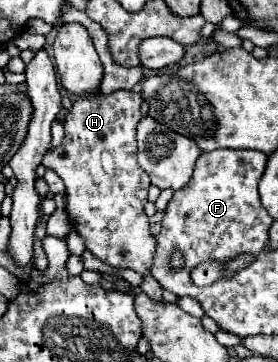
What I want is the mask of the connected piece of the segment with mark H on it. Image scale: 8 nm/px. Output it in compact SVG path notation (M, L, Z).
M130 90L112 92L108 96L80 96L72 110L68 112L64 124L64 140L62 144L44 154L42 166L52 168L66 186L66 214L70 218L72 228L84 238L86 248L104 264L118 270L134 270L142 276L152 272L152 262L158 250L158 240L150 232L150 220L144 212L144 204L148 202L148 186L150 180L146 172L138 166L136 160L136 124L142 118L140 112L140 94Z

